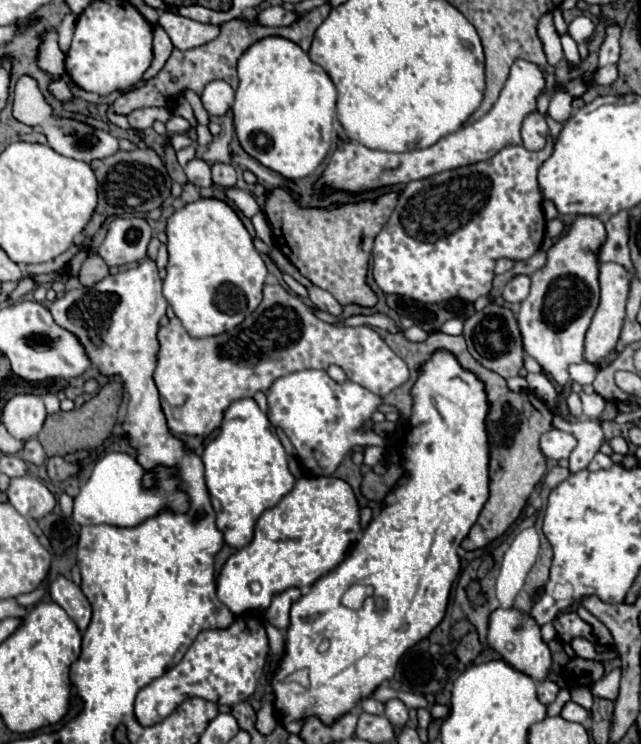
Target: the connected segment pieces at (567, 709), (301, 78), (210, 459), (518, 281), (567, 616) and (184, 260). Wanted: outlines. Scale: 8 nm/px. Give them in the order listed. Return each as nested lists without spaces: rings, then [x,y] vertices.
[[[568,702],[564,708],[562,708],[562,714],[560,714],[564,720],[570,720],[570,722],[578,722],[578,724],[584,724],[588,720],[588,712],[578,706],[576,702]]]
[[[268,36],[254,42],[238,60],[238,90],[236,102],[232,106],[234,112],[234,128],[242,148],[264,164],[270,170],[276,170],[284,178],[298,180],[312,174],[324,156],[330,150],[332,140],[332,122],[334,122],[334,108],[336,108],[336,88],[326,74],[326,70],[314,64],[308,54],[288,38],[282,36]]]
[[[254,398],[232,402],[224,414],[220,434],[206,444],[202,462],[206,466],[206,486],[216,512],[216,526],[222,530],[224,542],[232,548],[244,548],[252,540],[254,524],[260,514],[276,506],[296,482],[288,468],[288,454],[274,426]]]
[[[520,274],[520,276],[514,276],[506,286],[504,286],[504,292],[502,292],[502,296],[504,296],[504,300],[506,302],[522,302],[526,296],[528,296],[528,292],[530,292],[530,276],[524,276],[524,274]]]
[[[560,612],[554,620],[552,620],[554,628],[556,628],[556,634],[558,634],[558,640],[562,642],[572,642],[574,638],[586,638],[594,644],[596,652],[606,652],[608,646],[602,644],[598,640],[598,636],[594,634],[592,626],[588,622],[584,622],[576,612]]]
[[[200,198],[176,210],[166,224],[168,264],[164,296],[190,336],[218,336],[236,328],[262,302],[266,264],[238,214],[222,200]]]

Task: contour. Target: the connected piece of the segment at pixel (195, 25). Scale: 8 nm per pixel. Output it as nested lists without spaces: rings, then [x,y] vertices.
[[[160,14],[160,24],[168,32],[174,48],[180,48],[180,50],[198,48],[218,36],[218,26],[188,20],[178,14]]]

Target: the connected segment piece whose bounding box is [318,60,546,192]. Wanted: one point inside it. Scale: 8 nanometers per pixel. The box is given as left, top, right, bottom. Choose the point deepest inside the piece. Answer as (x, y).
(353, 167)

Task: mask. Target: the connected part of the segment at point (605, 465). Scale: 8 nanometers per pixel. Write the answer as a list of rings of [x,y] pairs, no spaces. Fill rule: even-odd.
[[[598,452],[598,456],[594,456],[594,462],[588,466],[588,470],[596,472],[596,470],[608,470],[608,468],[612,468],[612,466],[614,466],[614,462],[612,462],[606,454]]]

